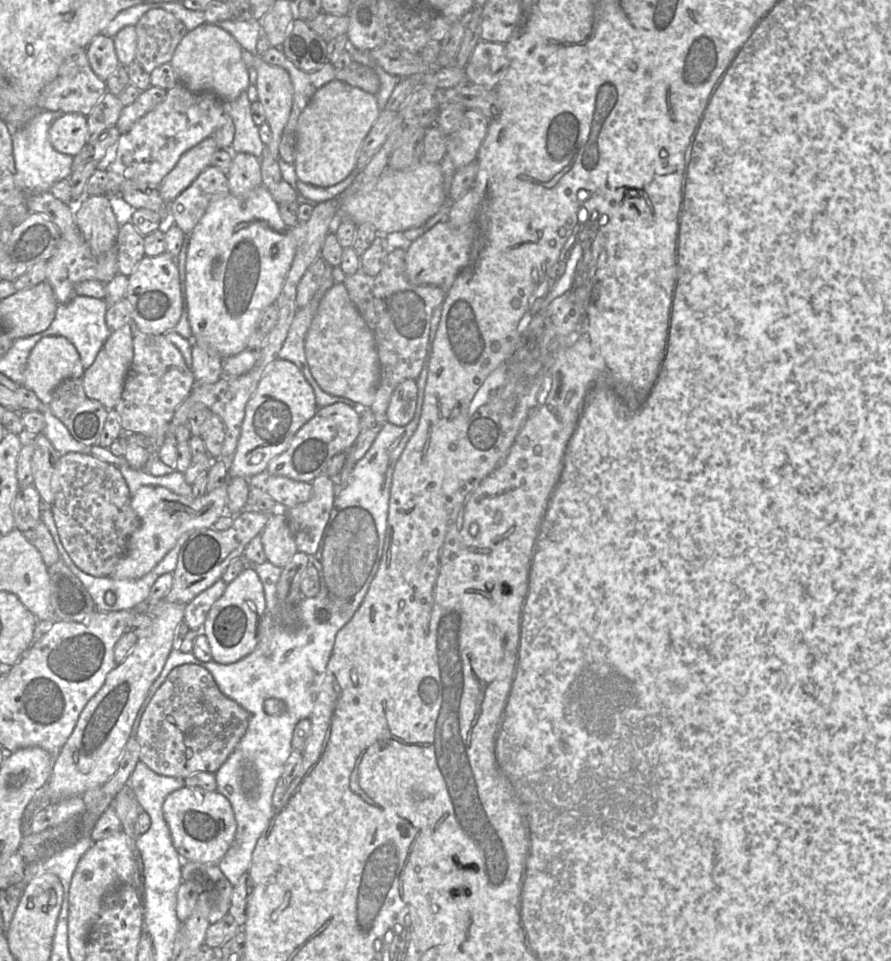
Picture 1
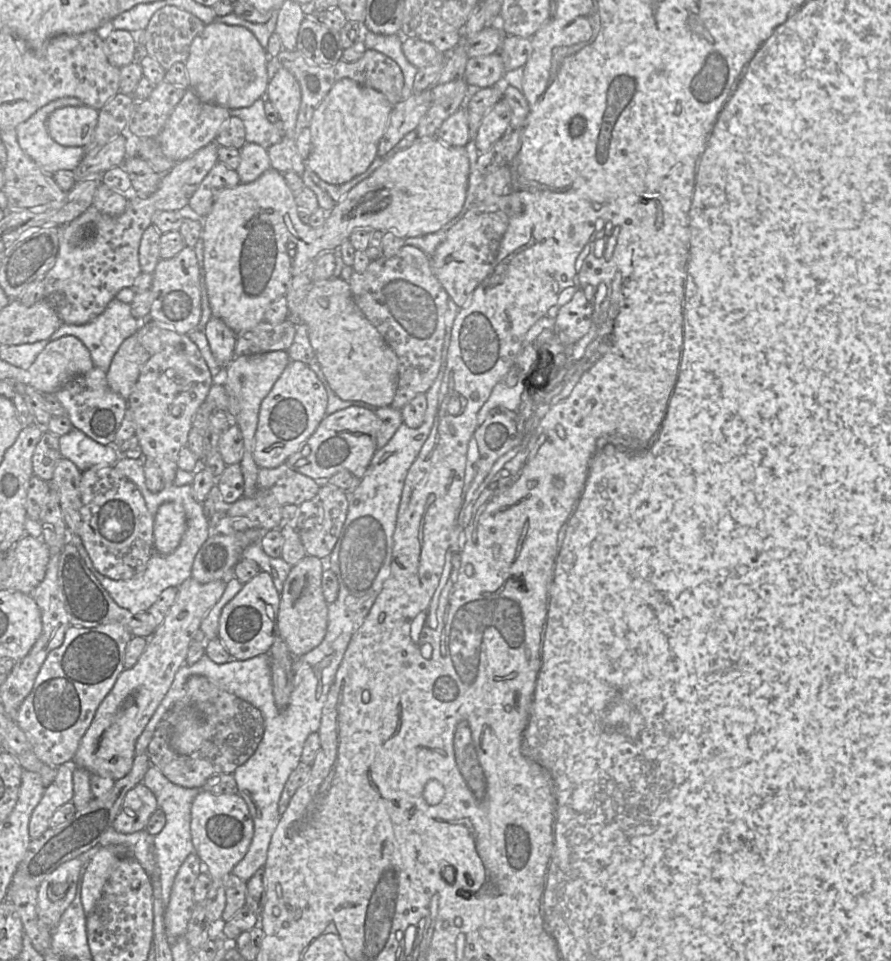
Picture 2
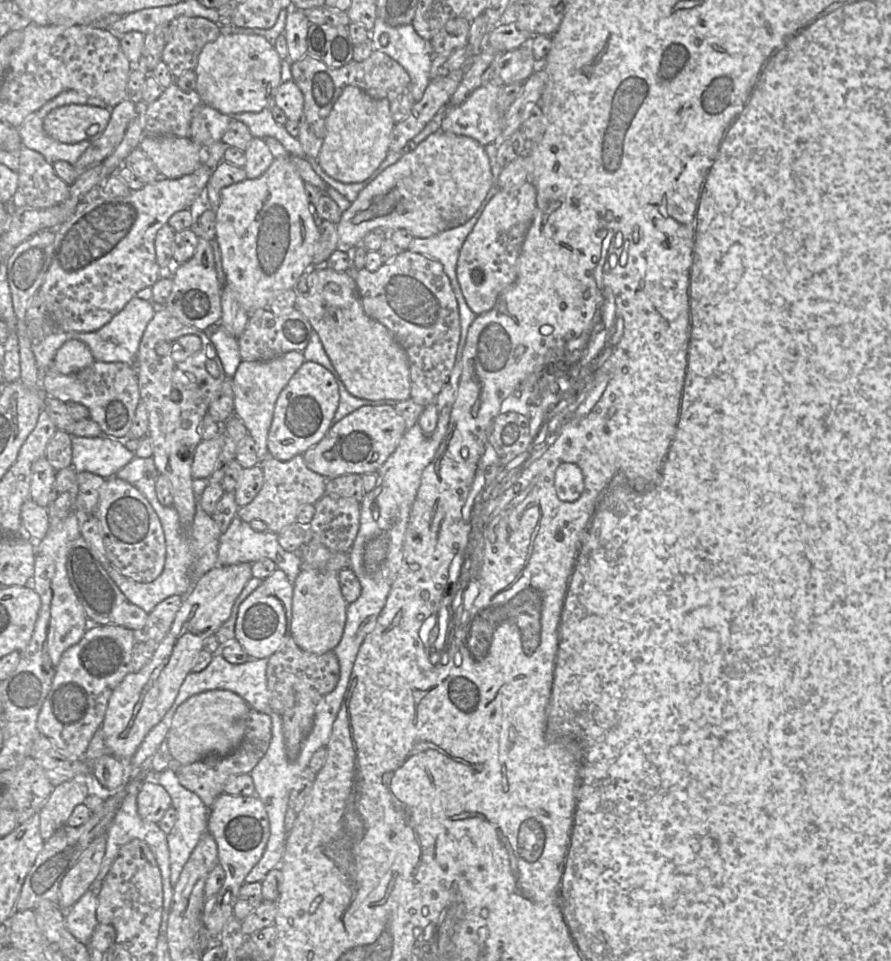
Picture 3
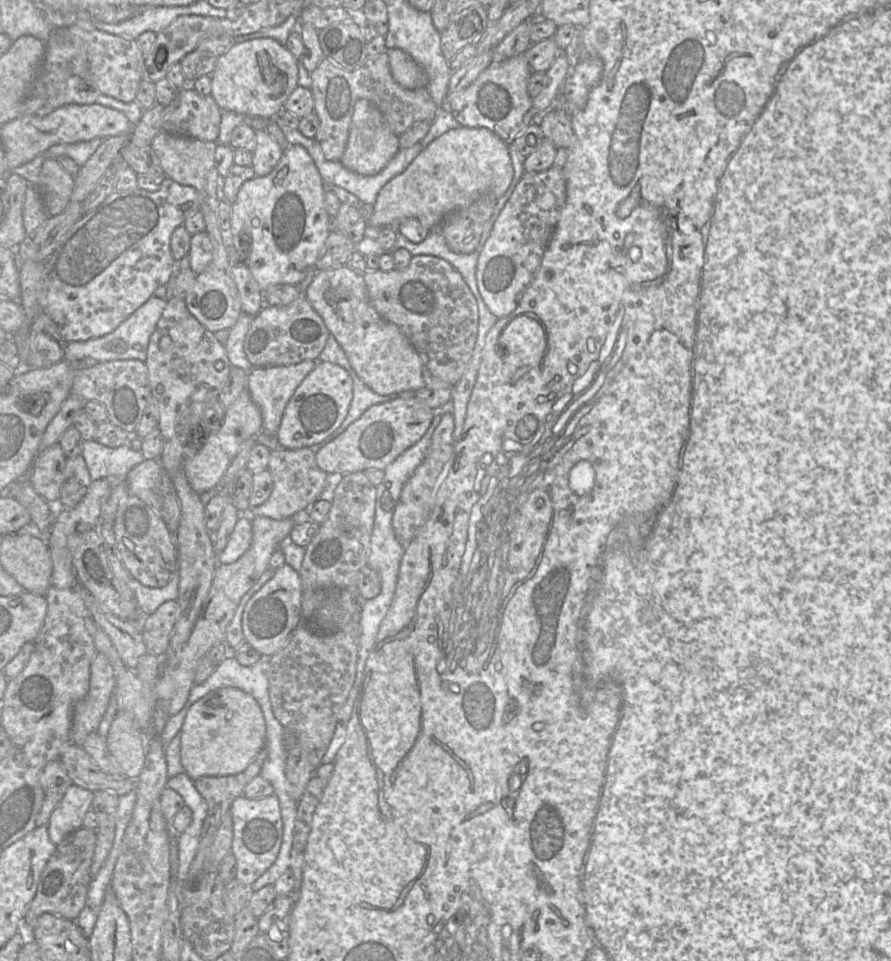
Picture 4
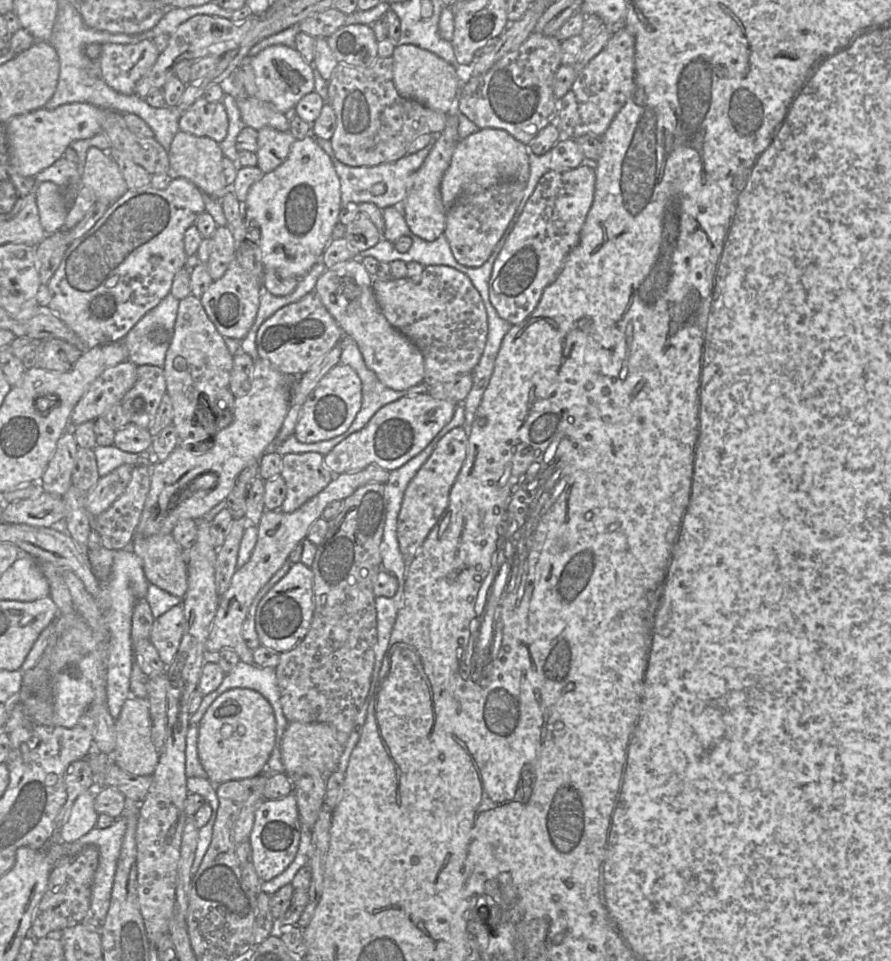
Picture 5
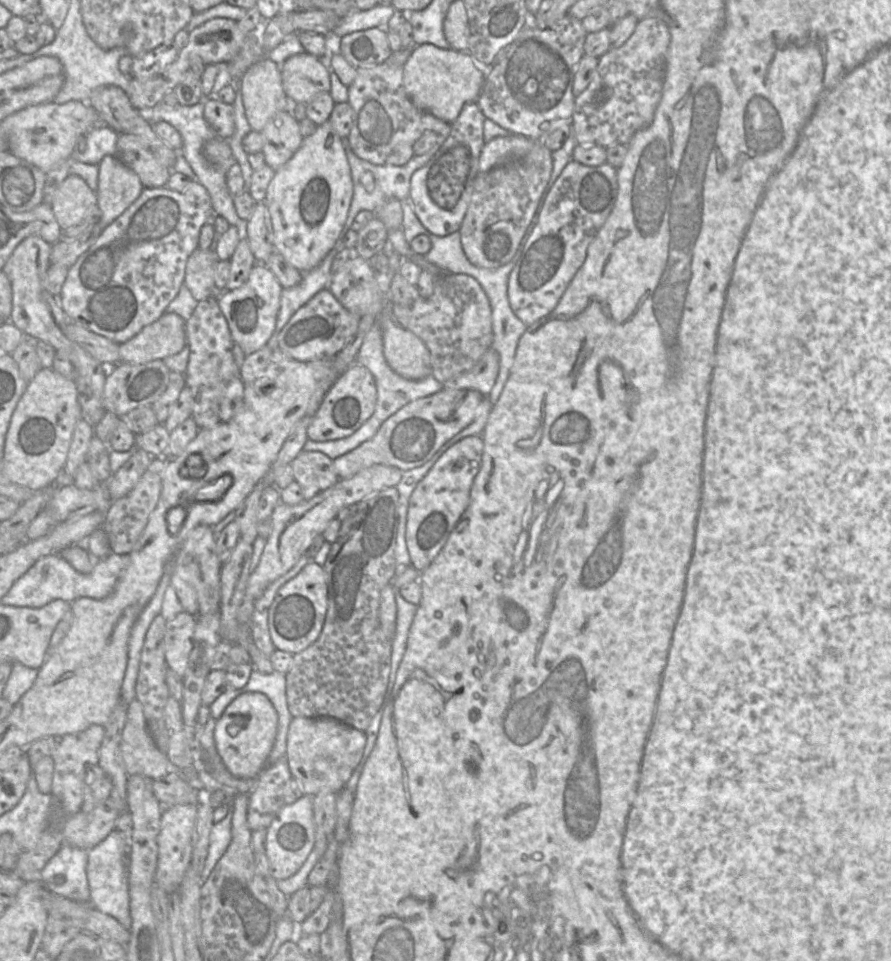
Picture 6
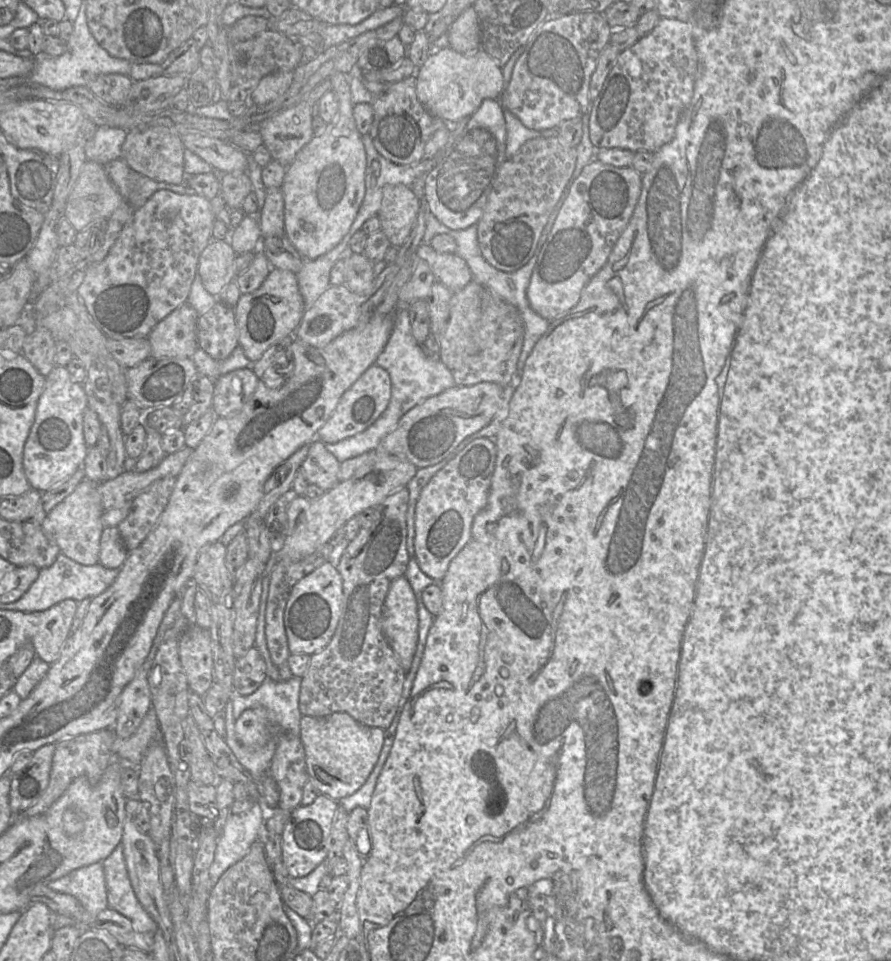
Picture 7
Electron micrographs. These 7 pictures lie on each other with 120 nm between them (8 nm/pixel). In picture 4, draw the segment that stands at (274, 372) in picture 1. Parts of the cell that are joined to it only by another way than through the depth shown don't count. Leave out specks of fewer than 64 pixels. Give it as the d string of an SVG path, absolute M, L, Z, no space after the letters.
M317 362L287 403L276 437L285 449L316 448L345 419L353 398L353 380L346 369L331 362Z

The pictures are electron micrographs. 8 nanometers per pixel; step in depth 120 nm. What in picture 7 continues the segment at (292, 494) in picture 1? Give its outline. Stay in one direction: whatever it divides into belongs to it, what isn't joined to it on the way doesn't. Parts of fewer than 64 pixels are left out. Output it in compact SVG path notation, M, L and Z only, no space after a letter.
M316 440L309 445L305 460L300 466L309 484L316 485L324 491L336 486L340 462L329 452L325 444Z

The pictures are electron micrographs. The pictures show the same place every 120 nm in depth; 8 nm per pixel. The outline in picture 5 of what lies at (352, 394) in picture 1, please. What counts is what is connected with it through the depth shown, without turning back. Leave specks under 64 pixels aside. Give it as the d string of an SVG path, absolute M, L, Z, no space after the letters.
M357 257L327 269L318 279L314 292L345 336L357 343L366 366L378 379L393 390L406 390L423 383L424 356L416 344L394 328L382 313L373 290L373 279Z

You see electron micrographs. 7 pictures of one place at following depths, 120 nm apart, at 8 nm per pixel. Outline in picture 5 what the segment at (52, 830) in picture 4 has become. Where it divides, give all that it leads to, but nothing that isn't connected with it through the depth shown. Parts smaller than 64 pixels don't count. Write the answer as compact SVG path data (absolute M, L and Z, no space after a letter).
M94 792L80 794L73 803L67 821L56 833L57 839L63 844L69 845L80 840L96 827L98 814L94 808Z

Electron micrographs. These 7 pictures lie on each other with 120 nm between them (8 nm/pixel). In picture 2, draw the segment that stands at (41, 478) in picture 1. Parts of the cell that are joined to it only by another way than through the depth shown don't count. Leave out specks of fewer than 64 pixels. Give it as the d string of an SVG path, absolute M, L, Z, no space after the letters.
M62 457L56 464L53 477L49 481L50 489L55 490L60 497L60 505L64 514L65 522L71 532L78 537L78 529L82 524L80 499L80 484L82 479L82 471L79 470L74 463L67 458Z

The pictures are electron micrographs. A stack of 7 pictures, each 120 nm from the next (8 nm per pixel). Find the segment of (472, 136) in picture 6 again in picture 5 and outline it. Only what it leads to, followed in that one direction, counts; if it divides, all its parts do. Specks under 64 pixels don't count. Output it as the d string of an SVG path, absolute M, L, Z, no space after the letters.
M447 114L443 136L439 138L422 166L408 178L408 188L403 200L403 213L410 230L426 241L434 241L443 234L448 209L441 198L440 185L448 169L457 144L463 138L459 135L459 116Z

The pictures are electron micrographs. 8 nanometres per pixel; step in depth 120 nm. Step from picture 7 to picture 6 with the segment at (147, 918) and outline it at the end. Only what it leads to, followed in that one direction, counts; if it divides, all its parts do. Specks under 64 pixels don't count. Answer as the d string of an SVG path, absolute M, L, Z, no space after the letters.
M114 829L98 845L87 851L88 863L86 868L90 890L90 903L100 912L110 915L121 925L130 930L132 919L130 915L130 898L127 878L127 838L123 833Z

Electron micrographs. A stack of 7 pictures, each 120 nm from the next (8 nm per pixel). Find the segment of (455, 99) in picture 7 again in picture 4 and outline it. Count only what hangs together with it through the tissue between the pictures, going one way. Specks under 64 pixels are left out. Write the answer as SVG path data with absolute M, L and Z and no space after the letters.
M398 48L388 49L390 71L393 79L403 88L425 88L427 75L410 55Z

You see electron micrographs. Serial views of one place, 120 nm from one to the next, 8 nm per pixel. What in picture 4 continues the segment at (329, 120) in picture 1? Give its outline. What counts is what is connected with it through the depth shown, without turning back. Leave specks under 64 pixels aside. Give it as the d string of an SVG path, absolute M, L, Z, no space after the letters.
M359 99L354 107L346 149L339 162L357 174L371 176L380 172L399 149L399 137L391 130L380 110L369 100Z

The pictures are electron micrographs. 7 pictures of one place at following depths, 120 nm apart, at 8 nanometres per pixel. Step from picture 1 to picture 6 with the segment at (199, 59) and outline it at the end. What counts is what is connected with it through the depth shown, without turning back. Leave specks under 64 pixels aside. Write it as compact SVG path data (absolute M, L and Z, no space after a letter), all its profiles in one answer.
M306 52L289 57L280 66L282 85L291 104L306 104L317 94L330 92L330 73L325 65Z

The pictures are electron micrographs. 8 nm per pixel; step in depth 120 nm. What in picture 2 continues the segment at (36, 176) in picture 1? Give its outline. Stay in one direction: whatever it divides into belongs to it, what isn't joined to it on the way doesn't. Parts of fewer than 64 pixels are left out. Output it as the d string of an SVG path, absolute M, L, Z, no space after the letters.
M74 97L56 99L37 110L28 120L15 128L21 149L46 173L75 170L82 160L85 148L61 146L50 137L47 129L47 120L54 111L63 107L82 105L82 101Z

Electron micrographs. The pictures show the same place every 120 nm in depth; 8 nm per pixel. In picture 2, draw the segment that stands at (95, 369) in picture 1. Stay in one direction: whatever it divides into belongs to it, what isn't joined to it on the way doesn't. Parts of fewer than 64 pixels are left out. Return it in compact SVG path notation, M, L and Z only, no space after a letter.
M137 332L127 337L119 346L110 366L106 369L110 389L127 399L149 356L141 345Z

